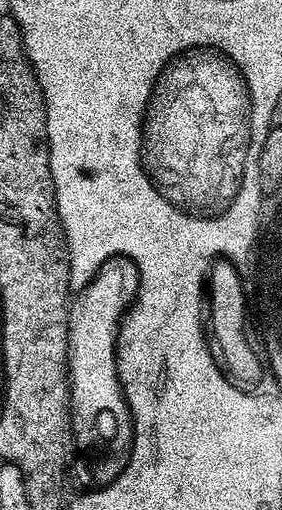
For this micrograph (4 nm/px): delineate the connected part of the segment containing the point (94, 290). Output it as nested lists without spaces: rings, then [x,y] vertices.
[[[109,268],[97,270],[93,279],[72,295],[69,304],[69,409],[73,442],[81,446],[109,446],[109,451],[98,460],[93,470],[97,484],[114,482],[123,468],[127,468],[133,450],[133,417],[129,414],[117,375],[117,330],[130,305],[127,298],[113,298],[113,274]]]

